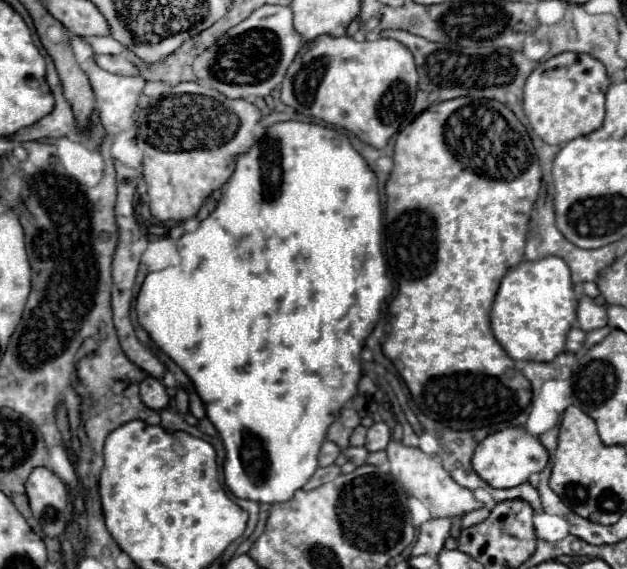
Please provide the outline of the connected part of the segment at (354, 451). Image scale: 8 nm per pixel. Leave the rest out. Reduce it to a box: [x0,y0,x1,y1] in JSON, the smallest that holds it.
[345,447,369,467]

